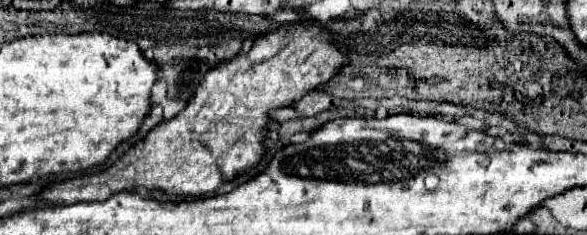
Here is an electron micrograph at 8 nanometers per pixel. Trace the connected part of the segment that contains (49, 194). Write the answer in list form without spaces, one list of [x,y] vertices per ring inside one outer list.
[[[294,25],[290,29],[274,31],[258,39],[248,53],[238,55],[236,59],[224,61],[214,69],[210,69],[202,85],[196,89],[194,97],[178,117],[174,117],[168,123],[156,125],[142,141],[132,145],[128,151],[124,151],[118,157],[118,161],[114,161],[110,167],[98,173],[52,183],[40,193],[40,197],[46,203],[70,205],[78,201],[106,201],[110,195],[122,189],[162,189],[170,195],[192,195],[192,197],[202,197],[206,193],[212,193],[222,185],[222,181],[230,181],[238,173],[246,173],[248,169],[258,165],[264,153],[262,131],[266,129],[270,109],[288,107],[294,101],[302,99],[304,93],[332,79],[338,73],[338,67],[346,65],[346,61],[348,57],[338,53],[338,49],[334,47],[334,37],[324,29]]]

